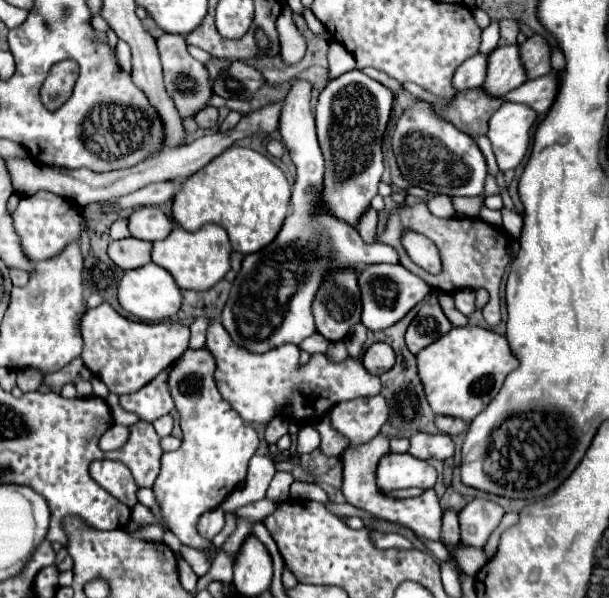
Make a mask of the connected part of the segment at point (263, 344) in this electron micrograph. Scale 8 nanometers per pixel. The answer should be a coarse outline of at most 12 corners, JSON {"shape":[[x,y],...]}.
{"shape":[[308,82],[280,134],[296,166],[290,214],[242,260],[222,324],[256,354],[316,332],[336,268],[398,262],[322,204]]}

